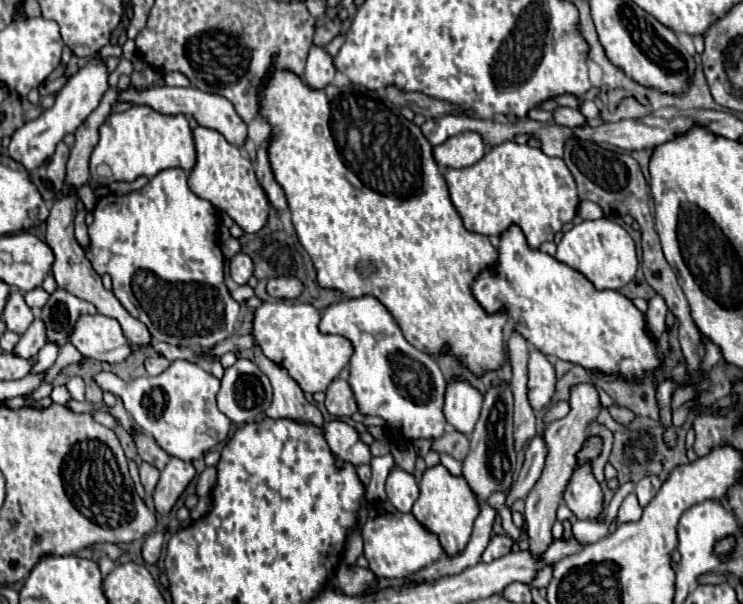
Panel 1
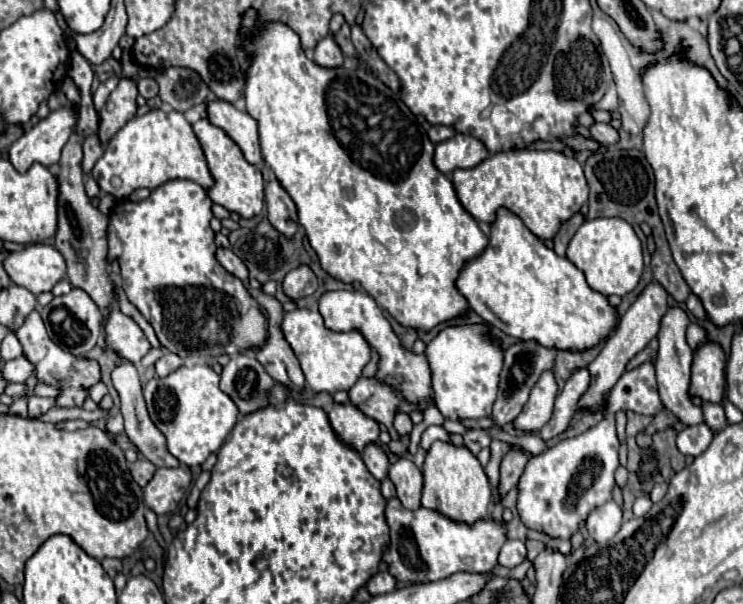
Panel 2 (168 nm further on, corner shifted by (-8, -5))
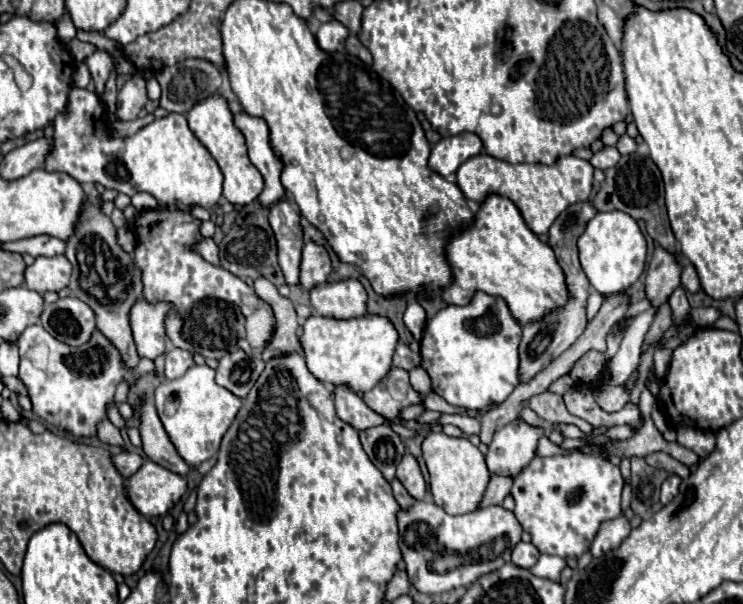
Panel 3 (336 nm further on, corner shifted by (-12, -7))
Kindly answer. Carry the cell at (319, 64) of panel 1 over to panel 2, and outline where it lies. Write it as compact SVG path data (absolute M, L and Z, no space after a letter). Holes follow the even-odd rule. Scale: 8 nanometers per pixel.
M328 34L326 38L322 38L316 48L314 48L314 54L312 54L312 60L320 66L340 66L344 62L344 56L342 56L342 50L340 46L336 44L334 36Z

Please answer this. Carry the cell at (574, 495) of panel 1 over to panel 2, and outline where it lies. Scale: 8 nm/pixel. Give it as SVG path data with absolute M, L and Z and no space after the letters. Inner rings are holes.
M606 502L604 506L600 506L600 510L594 510L588 516L586 522L586 530L588 536L594 542L608 542L614 538L614 534L620 530L622 524L622 510L616 502Z

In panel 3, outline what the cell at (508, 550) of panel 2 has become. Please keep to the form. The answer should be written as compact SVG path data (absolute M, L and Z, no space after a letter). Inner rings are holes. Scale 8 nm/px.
M520 542L516 544L516 548L512 550L512 562L520 568L530 568L536 564L540 552L534 544L526 544L526 542Z

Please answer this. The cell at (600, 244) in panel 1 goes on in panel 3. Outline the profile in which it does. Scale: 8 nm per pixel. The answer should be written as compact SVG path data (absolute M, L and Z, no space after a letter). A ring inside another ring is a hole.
M598 212L578 238L580 264L590 284L604 296L628 290L644 270L646 264L646 238L634 218L626 212Z

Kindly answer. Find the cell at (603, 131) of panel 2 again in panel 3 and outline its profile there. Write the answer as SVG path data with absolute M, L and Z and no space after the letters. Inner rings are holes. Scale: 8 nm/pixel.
M622 134L622 136L618 138L618 142L616 142L616 148L618 148L620 154L632 154L632 152L636 150L636 142L634 142L634 138L630 138L628 134Z

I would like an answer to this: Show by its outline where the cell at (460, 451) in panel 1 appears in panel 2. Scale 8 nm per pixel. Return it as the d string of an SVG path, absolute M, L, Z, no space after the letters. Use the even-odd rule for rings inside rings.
M484 428L468 430L468 432L464 434L464 444L468 446L468 450L472 450L474 454L478 454L482 448L490 446L490 436L488 436L488 430L484 430Z

